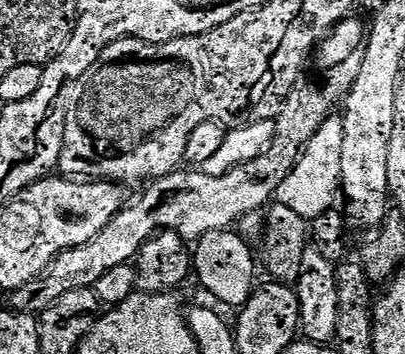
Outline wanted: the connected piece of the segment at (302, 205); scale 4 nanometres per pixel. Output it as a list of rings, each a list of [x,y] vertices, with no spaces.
[[[328,117],[303,149],[291,174],[277,188],[275,194],[277,203],[292,208],[308,222],[312,222],[314,218],[325,217],[335,207],[333,204],[336,196],[339,197],[341,191],[343,140],[342,118]]]

